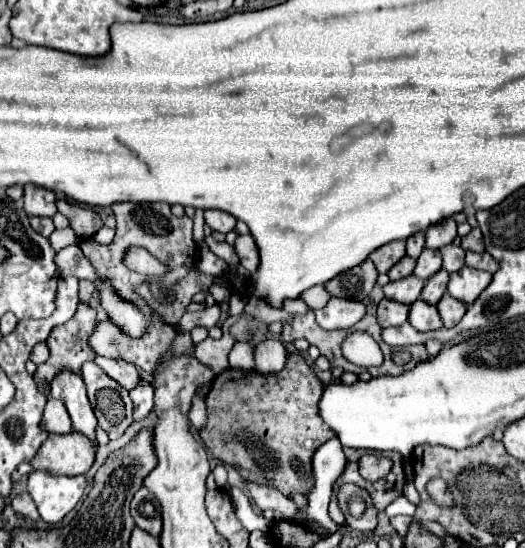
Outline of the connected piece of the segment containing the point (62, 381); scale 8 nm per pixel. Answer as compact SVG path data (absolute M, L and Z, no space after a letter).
M68 368L60 370L52 378L50 396L64 402L64 406L68 408L68 414L72 418L72 428L94 440L96 416L94 416L92 406L88 402L88 394L86 394L86 386L84 386L82 376L68 370Z

